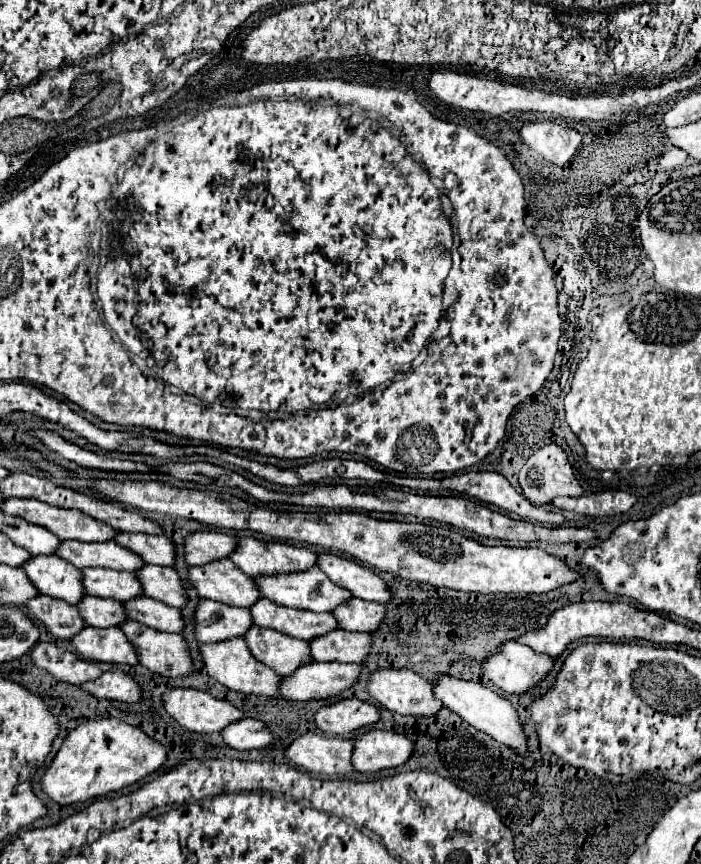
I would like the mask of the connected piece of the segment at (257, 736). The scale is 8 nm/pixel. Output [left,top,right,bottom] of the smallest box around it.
[223,719,273,751]

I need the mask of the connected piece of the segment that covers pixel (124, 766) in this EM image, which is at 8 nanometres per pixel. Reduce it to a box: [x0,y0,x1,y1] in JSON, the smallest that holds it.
[43,719,167,805]

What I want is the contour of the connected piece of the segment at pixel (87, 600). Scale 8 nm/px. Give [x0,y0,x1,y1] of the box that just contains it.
[77,597,129,627]

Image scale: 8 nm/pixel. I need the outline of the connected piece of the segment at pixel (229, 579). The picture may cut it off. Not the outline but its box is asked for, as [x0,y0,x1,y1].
[189,559,263,609]

